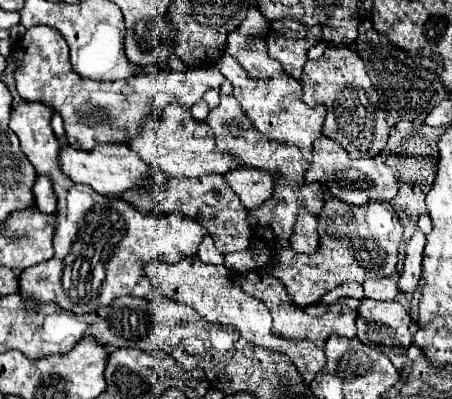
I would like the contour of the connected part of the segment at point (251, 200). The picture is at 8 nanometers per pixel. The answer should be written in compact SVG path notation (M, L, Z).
M234 169L226 173L226 181L234 187L234 193L240 197L246 209L258 209L264 201L272 197L276 175L264 169Z

